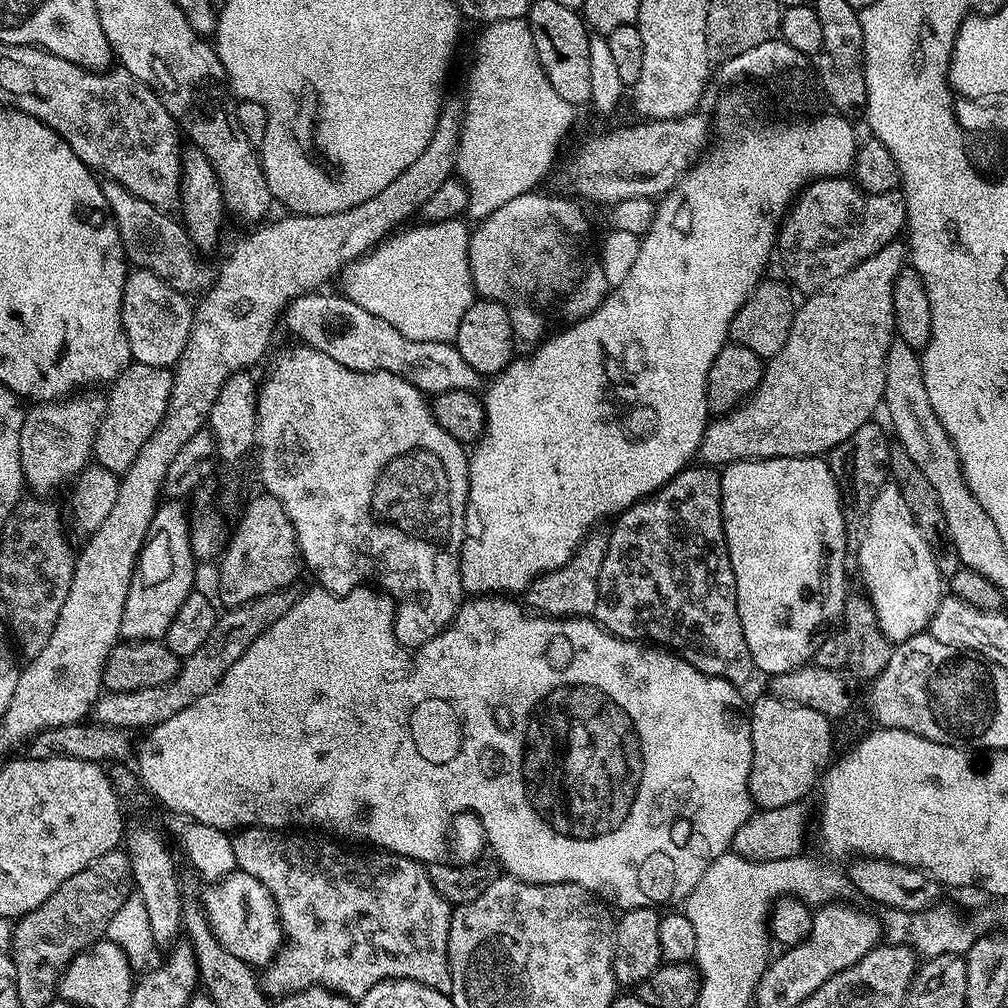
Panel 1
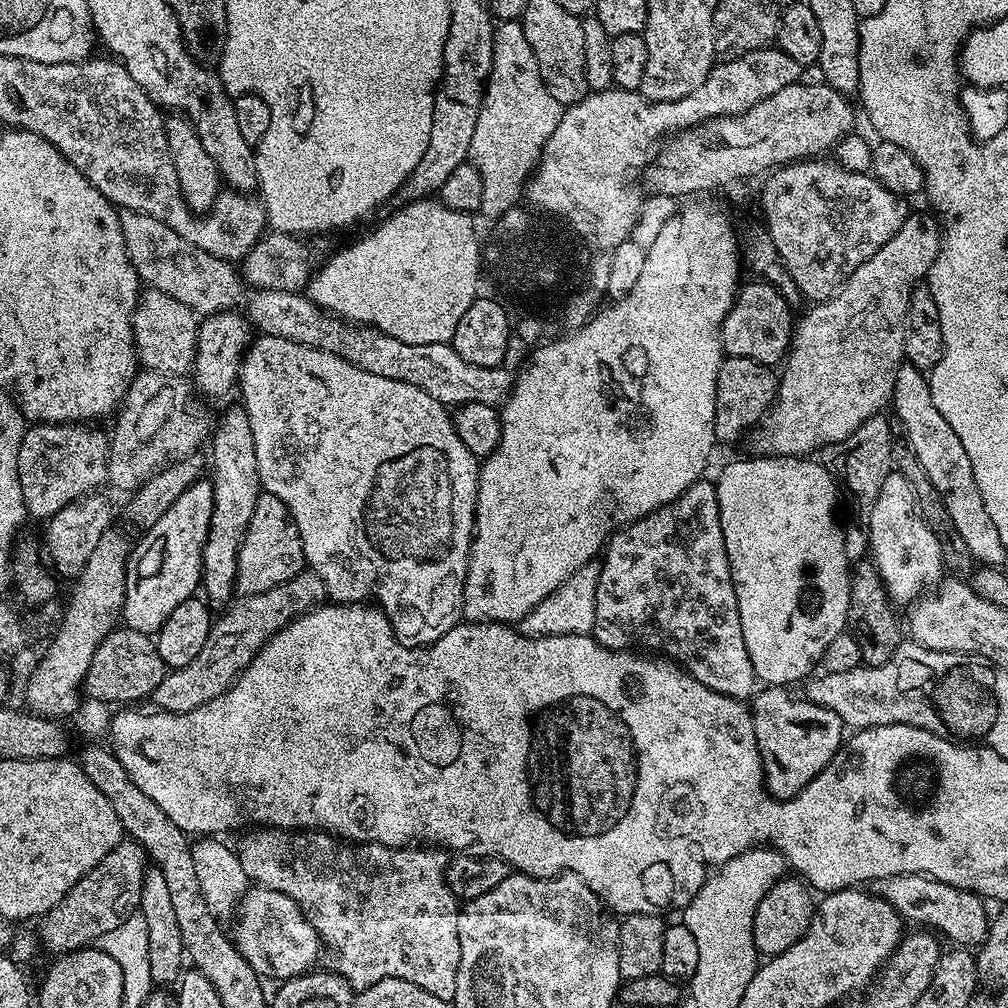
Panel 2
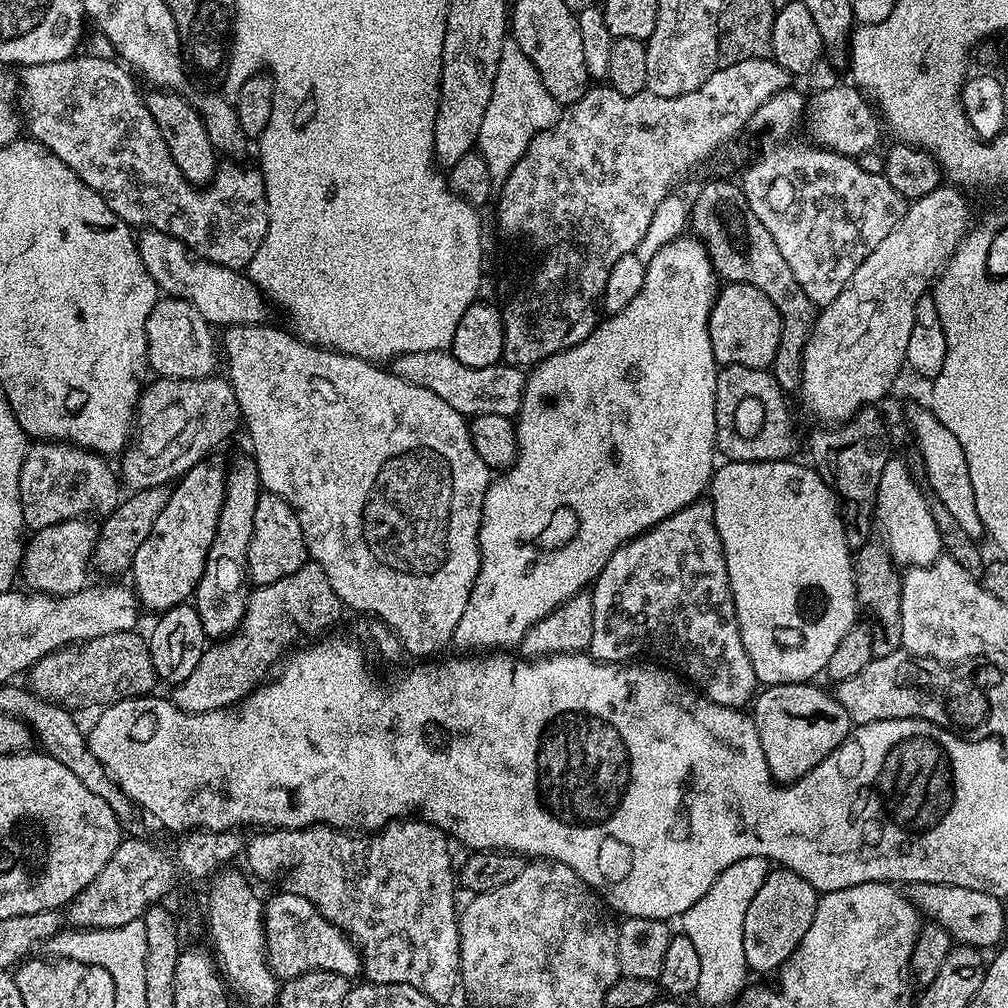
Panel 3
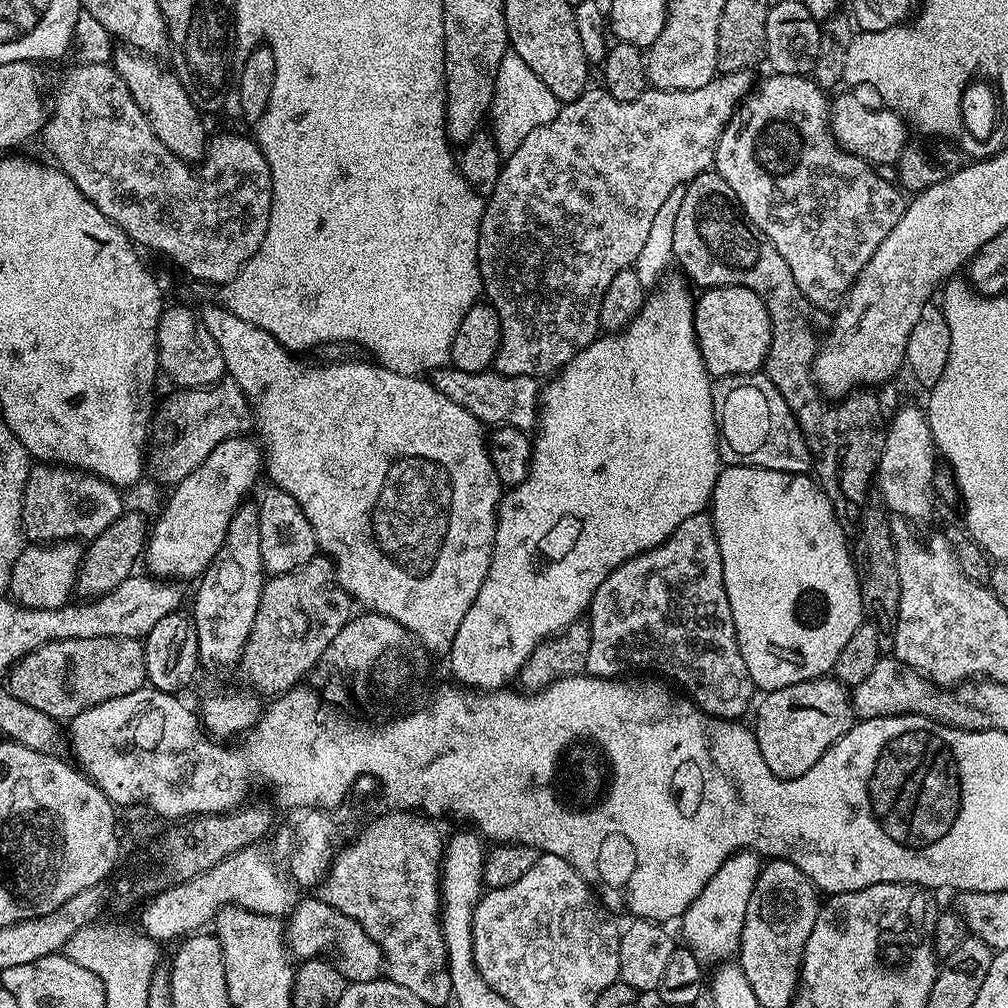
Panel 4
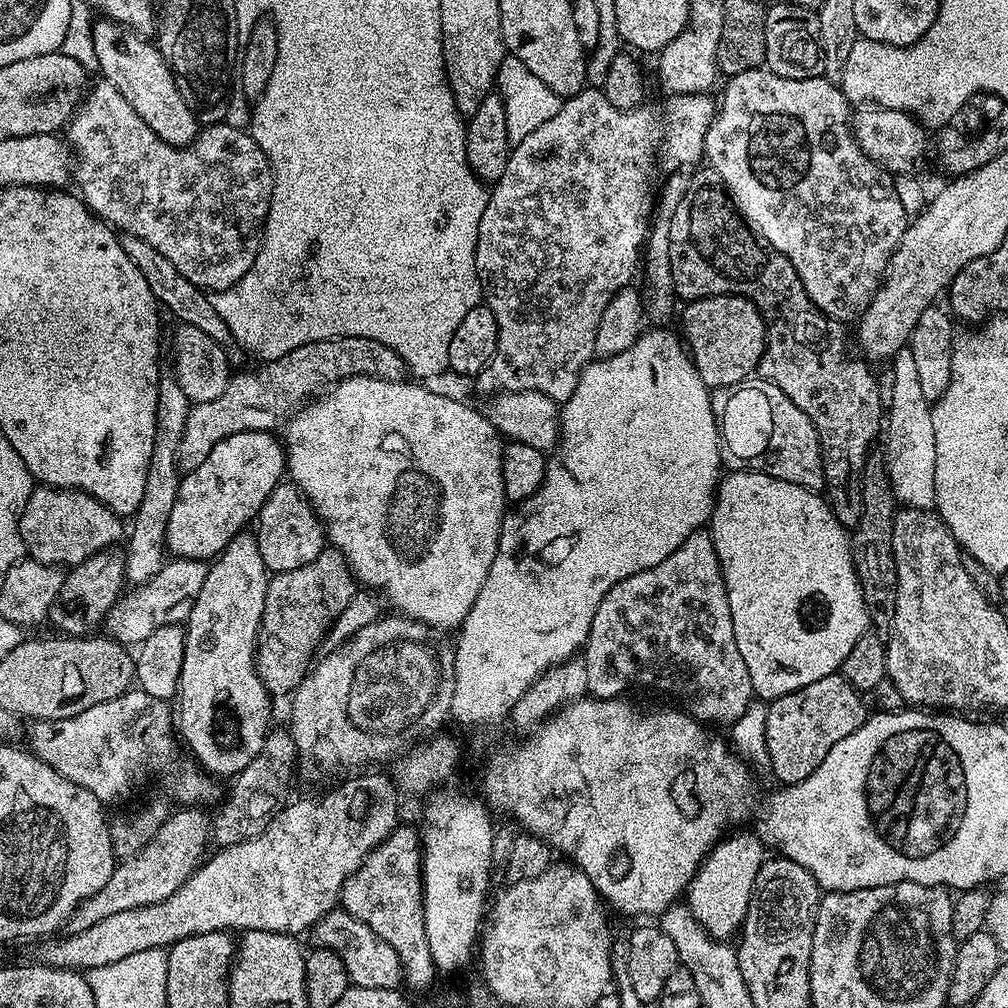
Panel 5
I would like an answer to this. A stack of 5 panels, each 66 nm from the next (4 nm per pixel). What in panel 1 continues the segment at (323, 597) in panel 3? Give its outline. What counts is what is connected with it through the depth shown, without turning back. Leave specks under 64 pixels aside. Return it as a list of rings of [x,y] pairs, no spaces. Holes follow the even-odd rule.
[[[285,590],[251,600],[249,604],[244,604],[241,608],[227,609],[217,619],[206,642],[181,663],[180,673],[175,678],[162,686],[143,688],[133,692],[105,691],[96,702],[95,723],[121,730],[133,730],[132,728],[147,730],[156,724],[166,722],[166,718],[174,718],[174,714],[182,714],[182,710],[186,710],[186,706],[194,706],[194,702],[198,702],[198,698],[202,698],[202,694],[210,694],[210,690],[214,690],[214,686],[218,686],[218,682],[224,677],[226,670],[230,670],[230,666],[234,666],[234,662],[238,662],[238,658],[242,658],[242,654],[246,654],[246,650],[252,645],[254,638],[258,638],[270,626],[274,626],[274,622],[278,622],[278,618],[282,618],[282,614],[286,614],[286,610],[290,610],[293,599],[293,593]]]

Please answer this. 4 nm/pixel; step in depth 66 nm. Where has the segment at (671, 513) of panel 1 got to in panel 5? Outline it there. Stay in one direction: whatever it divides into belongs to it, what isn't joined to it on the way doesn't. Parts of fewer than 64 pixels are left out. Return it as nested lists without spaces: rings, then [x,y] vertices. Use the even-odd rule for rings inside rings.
[[[701,530],[690,534],[686,538],[686,542],[682,542],[682,546],[678,546],[678,550],[674,550],[674,554],[670,554],[668,558],[662,558],[662,562],[658,562],[653,568],[642,570],[611,588],[602,598],[602,602],[598,602],[598,610],[594,614],[594,622],[590,626],[588,641],[584,643],[582,649],[582,659],[586,666],[588,692],[601,700],[615,700],[623,697],[628,694],[631,688],[653,688],[654,691],[669,696],[672,699],[669,701],[675,702],[689,716],[694,717],[705,726],[716,726],[712,724],[731,726],[736,723],[738,718],[742,718],[748,705],[753,703],[754,693],[750,674],[746,670],[746,662],[742,662],[742,654],[738,654],[738,642],[734,642],[734,622],[730,618],[730,602],[726,594],[724,575],[720,569],[720,559],[714,550],[711,531]]]

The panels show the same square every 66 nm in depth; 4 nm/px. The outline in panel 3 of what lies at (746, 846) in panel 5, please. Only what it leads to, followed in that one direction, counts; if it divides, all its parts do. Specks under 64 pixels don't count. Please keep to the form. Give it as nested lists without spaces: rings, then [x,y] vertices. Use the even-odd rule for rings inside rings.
[[[763,856],[754,858],[742,858],[734,862],[679,917],[683,935],[694,942],[698,950],[698,959],[702,962],[702,974],[698,978],[698,986],[694,993],[695,999],[700,999],[704,1004],[728,1004],[732,999],[739,997],[746,987],[744,979],[750,976],[750,969],[746,962],[746,950],[744,949],[744,923],[746,922],[746,910],[750,910],[750,902],[754,902],[754,894],[758,894],[758,886],[768,877],[770,871],[769,861]]]

